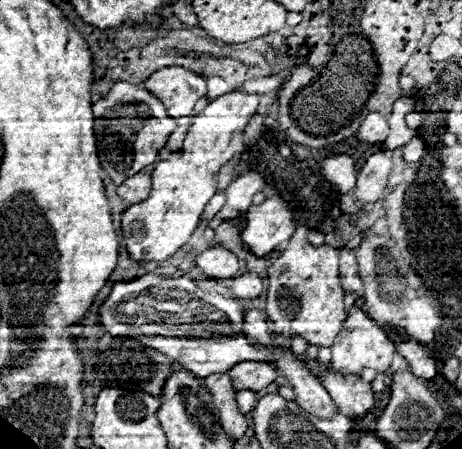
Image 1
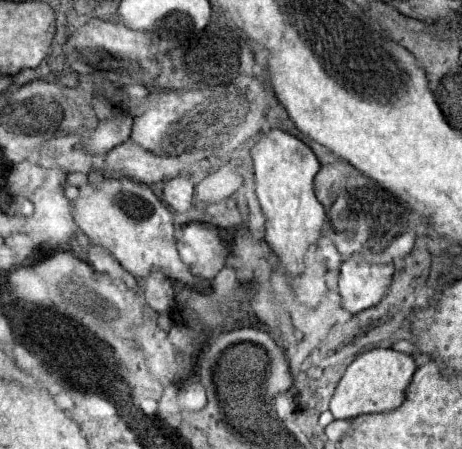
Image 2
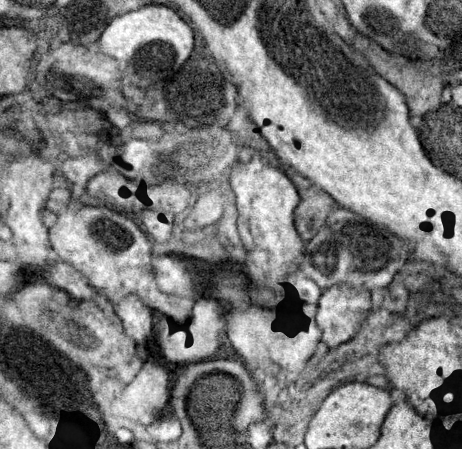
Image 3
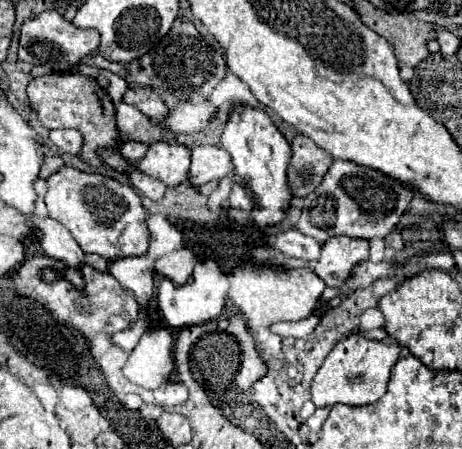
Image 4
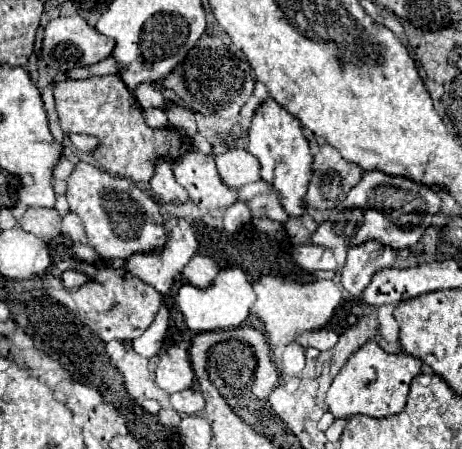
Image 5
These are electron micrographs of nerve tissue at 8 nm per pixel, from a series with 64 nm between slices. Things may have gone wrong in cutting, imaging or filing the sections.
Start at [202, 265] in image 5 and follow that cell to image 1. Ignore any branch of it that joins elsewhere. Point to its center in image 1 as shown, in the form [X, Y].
[306, 297]

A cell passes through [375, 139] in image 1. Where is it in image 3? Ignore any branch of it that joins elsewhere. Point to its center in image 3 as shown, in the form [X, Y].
[166, 431]

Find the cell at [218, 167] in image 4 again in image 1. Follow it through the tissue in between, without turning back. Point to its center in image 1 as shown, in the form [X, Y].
[221, 262]

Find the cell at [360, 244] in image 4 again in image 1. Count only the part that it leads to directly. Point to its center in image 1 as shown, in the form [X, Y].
[180, 89]

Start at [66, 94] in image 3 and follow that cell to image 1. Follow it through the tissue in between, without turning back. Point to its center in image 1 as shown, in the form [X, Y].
[190, 421]

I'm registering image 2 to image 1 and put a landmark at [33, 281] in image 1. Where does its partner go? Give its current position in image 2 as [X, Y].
[337, 48]

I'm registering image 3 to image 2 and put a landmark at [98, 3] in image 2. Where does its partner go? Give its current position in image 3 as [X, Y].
[82, 31]

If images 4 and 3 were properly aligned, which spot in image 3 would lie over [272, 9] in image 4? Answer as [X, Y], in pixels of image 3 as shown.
[286, 52]

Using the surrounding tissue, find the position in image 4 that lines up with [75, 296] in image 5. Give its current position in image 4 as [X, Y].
[54, 293]

